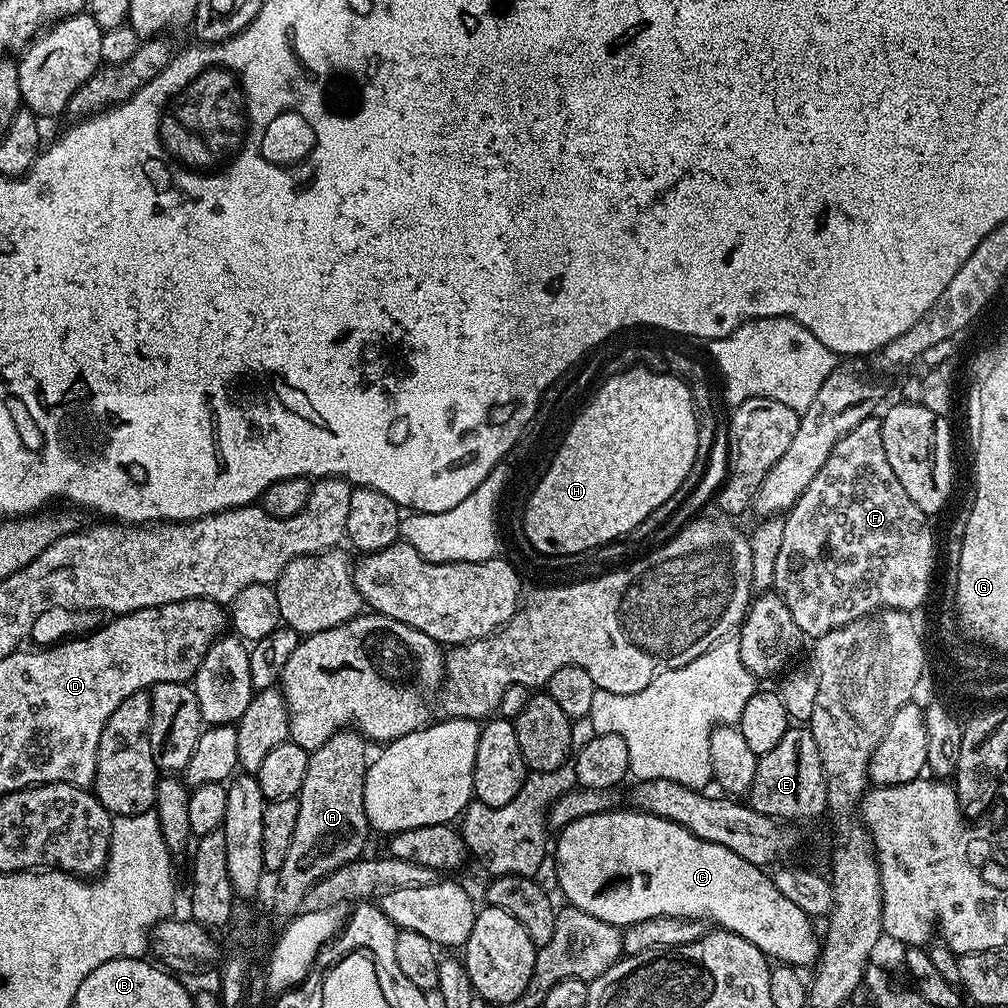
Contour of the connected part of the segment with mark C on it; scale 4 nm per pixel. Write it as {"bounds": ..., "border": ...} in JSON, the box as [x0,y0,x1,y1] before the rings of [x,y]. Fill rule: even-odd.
{"bounds":[554,811,822,970],"border":[[[620,811],[583,816],[559,829],[557,836],[560,837],[554,840],[556,880],[571,907],[586,910],[586,914],[594,914],[594,918],[602,918],[602,922],[617,926],[659,916],[689,916],[705,922],[713,920],[716,923],[713,925],[723,931],[738,934],[746,938],[746,942],[754,942],[765,956],[773,961],[780,960],[776,962],[781,965],[805,970],[819,961],[822,940],[818,928],[816,932],[812,925],[815,924],[813,917],[807,916],[802,906],[794,906],[794,902],[774,886],[771,875],[761,865],[746,862],[746,858],[738,858],[734,850],[706,842],[680,824],[658,818],[652,812]],[[604,876],[624,876],[624,884],[620,884],[616,892],[604,892]]]}

